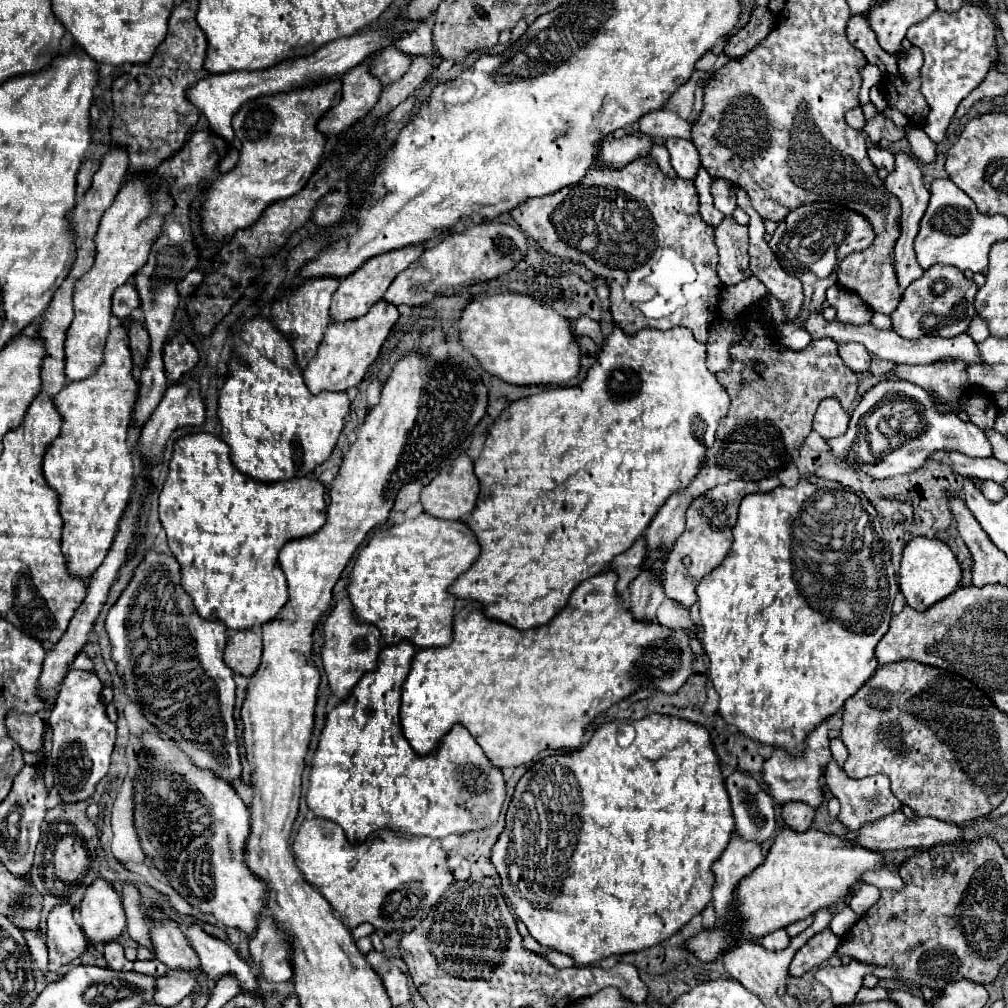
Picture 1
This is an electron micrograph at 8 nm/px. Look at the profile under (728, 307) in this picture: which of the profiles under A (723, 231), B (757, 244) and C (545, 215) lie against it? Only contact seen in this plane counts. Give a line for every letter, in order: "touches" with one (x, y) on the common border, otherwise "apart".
A: touches (738, 282)
B: touches (761, 282)
C: touches (719, 301)

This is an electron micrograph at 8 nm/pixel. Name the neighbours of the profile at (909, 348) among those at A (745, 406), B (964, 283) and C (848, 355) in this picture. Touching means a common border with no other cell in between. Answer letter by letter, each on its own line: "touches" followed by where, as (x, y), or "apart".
A: touches (826, 338)
B: touches (926, 333)
C: touches (857, 343)

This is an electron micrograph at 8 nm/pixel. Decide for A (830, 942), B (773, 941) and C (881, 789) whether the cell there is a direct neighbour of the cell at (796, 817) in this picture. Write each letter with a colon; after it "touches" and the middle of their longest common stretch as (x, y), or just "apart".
A: apart
B: apart
C: apart

